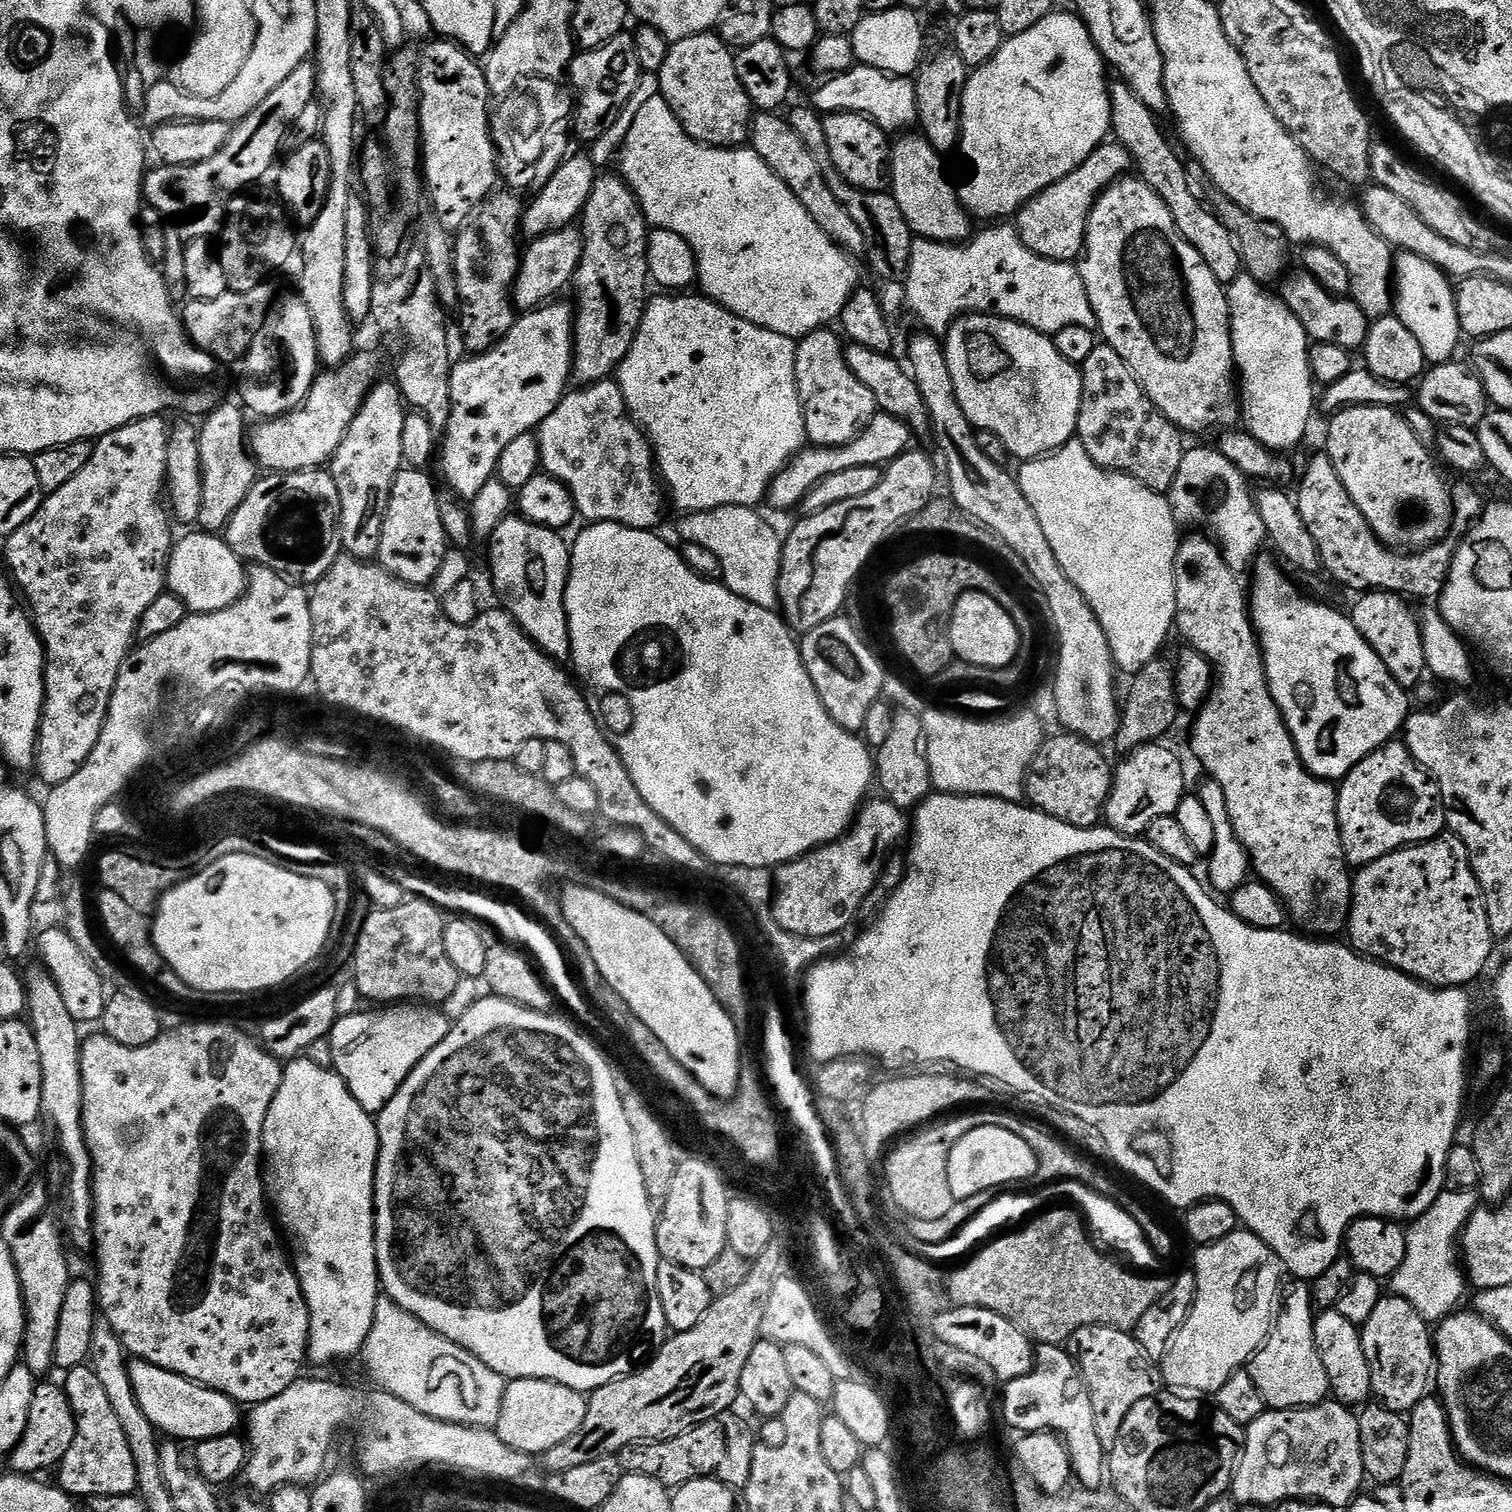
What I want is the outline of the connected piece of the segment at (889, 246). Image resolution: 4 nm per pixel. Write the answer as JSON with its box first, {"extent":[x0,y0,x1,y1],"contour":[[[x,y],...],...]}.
{"extent":[786,106,914,281],"contour":[[[811,106],[796,108],[792,113],[787,113],[786,119],[794,130],[798,130],[798,138],[806,142],[806,146],[818,158],[818,166],[822,166],[822,174],[826,174],[826,182],[830,190],[850,210],[850,218],[862,226],[862,234],[866,238],[866,257],[872,263],[872,268],[884,280],[903,281],[908,274],[910,266],[910,250],[914,233],[911,226],[906,222],[902,210],[898,210],[898,202],[888,192],[864,192],[861,188],[855,188],[841,176],[839,170],[834,166],[834,162],[828,153],[826,146],[826,130],[821,113]]]}

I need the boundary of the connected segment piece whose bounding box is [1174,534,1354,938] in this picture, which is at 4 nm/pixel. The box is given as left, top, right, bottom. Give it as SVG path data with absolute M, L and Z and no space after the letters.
M1204 534L1192 535L1196 536L1189 540L1188 537L1181 539L1180 548L1176 551L1174 628L1188 639L1187 647L1208 659L1214 673L1212 691L1208 693L1204 707L1194 716L1192 752L1197 762L1208 771L1205 773L1216 780L1226 793L1226 810L1230 810L1234 834L1238 834L1246 850L1255 879L1261 880L1280 896L1285 913L1301 933L1312 938L1339 937L1336 935L1339 932L1341 935L1348 926L1354 876L1344 858L1344 847L1340 841L1337 785L1319 780L1313 772L1307 772L1296 752L1284 715L1270 694L1264 656L1260 653L1260 641L1252 626L1246 588L1240 585L1241 577L1230 570L1215 539Z

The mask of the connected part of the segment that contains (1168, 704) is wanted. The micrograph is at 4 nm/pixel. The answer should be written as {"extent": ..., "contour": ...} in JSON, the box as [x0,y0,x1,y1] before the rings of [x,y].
{"extent":[1114,658,1176,754],"contour":[[[1164,658],[1149,662],[1141,672],[1135,673],[1128,684],[1128,693],[1123,693],[1120,709],[1120,725],[1116,728],[1114,747],[1120,754],[1138,750],[1147,744],[1155,744],[1165,739],[1164,735],[1176,724],[1176,676],[1171,663]]]}

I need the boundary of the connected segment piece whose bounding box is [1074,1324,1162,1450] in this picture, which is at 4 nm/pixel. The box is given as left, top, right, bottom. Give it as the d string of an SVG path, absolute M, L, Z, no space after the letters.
M1091 1324L1090 1326L1082 1326L1079 1328L1074 1337L1074 1345L1080 1351L1078 1355L1078 1367L1081 1376L1084 1378L1084 1384L1088 1388L1090 1394L1090 1406L1094 1406L1094 1430L1098 1430L1098 1442L1102 1442L1102 1446L1106 1450L1111 1450L1114 1442L1118 1438L1118 1430L1122 1430L1122 1422L1126 1422L1126 1414L1130 1414L1130 1410L1134 1410L1134 1405L1142 1402L1142 1398L1150 1398L1151 1396L1159 1396L1162 1391L1162 1368L1157 1361L1150 1358L1150 1354L1146 1354L1146 1350L1142 1350L1142 1346L1138 1346L1135 1335L1132 1332L1123 1332L1117 1328L1110 1326L1102 1326L1101 1324Z

